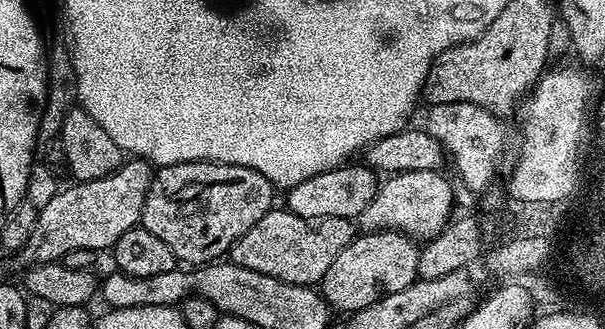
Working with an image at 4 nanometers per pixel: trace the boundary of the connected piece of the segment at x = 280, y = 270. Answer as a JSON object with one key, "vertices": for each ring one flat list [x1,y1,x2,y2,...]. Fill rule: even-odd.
{"vertices":[[275,206,270,209,268,214,264,214,264,218,260,218,260,222,256,222,256,226,252,226,252,230,248,230,248,234,241,236,241,238,230,247,228,260,242,267,247,267,249,270,271,275,272,278,278,278,280,282,314,286,322,281,324,274,328,274,328,266,332,266,332,262,336,262,336,254,340,254,340,250,344,250,344,246,351,244,355,235,356,224,351,218,300,218,300,214,292,214,291,212,287,212,285,207]]}

